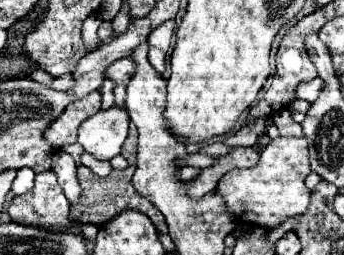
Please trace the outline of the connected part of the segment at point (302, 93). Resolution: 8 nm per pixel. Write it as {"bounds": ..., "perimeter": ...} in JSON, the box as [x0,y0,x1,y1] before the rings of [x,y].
{"bounds":[297,77,323,103],"perimeter":[[[319,77],[313,79],[313,81],[309,81],[309,83],[301,83],[301,85],[297,87],[297,97],[299,97],[299,99],[305,99],[305,101],[309,101],[309,103],[315,103],[317,97],[319,97],[321,87],[323,87],[323,81],[321,81]]]}

